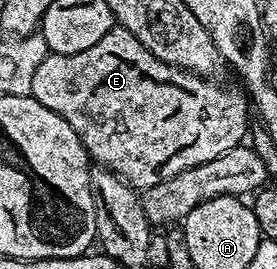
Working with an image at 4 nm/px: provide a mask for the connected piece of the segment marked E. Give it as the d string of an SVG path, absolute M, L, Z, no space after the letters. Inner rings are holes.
M116 27L110 29L101 39L97 39L97 43L93 43L93 47L89 47L89 51L77 51L77 55L61 55L60 53L49 52L41 65L37 67L37 71L33 73L30 96L35 97L37 103L41 103L41 107L49 107L49 111L61 115L61 119L65 119L65 123L69 123L69 127L73 127L77 139L81 139L88 158L96 166L103 166L111 170L116 176L128 182L131 188L142 191L161 183L165 179L173 179L173 175L181 175L181 171L189 171L201 163L209 163L209 159L217 159L217 155L225 155L225 151L237 147L248 136L248 98L238 88L236 88L237 90L227 90L222 89L217 84L219 83L214 80L204 79L189 70L179 69L177 66L162 62L156 55L151 54L133 34Z

